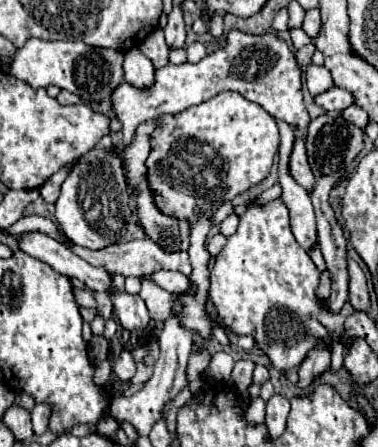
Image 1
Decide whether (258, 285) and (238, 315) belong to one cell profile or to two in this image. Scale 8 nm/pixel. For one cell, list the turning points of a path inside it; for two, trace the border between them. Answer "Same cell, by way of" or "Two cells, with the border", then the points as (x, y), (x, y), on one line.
Same cell, by way of (249, 287), (241, 314)

